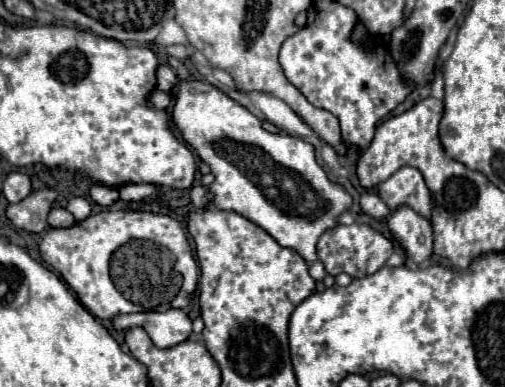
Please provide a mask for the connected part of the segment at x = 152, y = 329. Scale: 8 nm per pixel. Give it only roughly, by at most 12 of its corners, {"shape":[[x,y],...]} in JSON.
{"shape":[[182,309],[114,319],[118,331],[144,327],[152,343],[174,347],[192,335]]}

